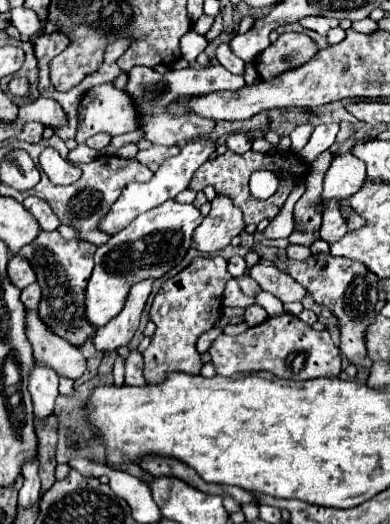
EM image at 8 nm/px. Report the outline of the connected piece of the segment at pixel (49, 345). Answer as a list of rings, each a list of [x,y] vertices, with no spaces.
[[[26,310],[26,336],[34,348],[34,358],[38,362],[52,364],[58,374],[72,380],[84,374],[86,358],[82,356],[80,348],[66,344],[66,340],[54,334],[40,318],[38,310]]]

